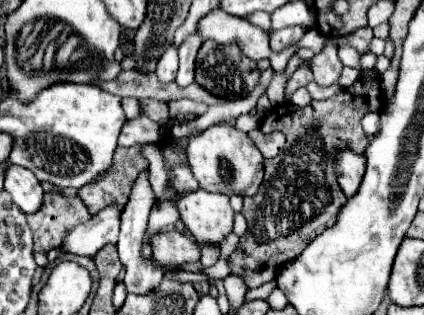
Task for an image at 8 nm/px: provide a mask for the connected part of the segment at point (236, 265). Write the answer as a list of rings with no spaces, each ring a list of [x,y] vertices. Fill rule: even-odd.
[[[364,70],[354,84],[344,88],[332,100],[314,100],[314,104],[304,108],[288,102],[268,112],[260,130],[264,134],[280,130],[286,136],[286,146],[276,158],[264,162],[266,178],[260,192],[244,200],[242,214],[250,226],[250,234],[240,238],[240,246],[230,258],[232,274],[242,276],[250,288],[258,288],[264,282],[274,280],[276,270],[300,256],[302,250],[324,232],[324,228],[336,224],[338,212],[348,198],[336,184],[330,154],[334,148],[352,148],[354,152],[364,154],[370,140],[366,138],[360,120],[366,112],[380,112],[380,104],[384,104],[380,74],[376,70]],[[314,120],[320,120],[322,126],[310,128],[310,122]]]

